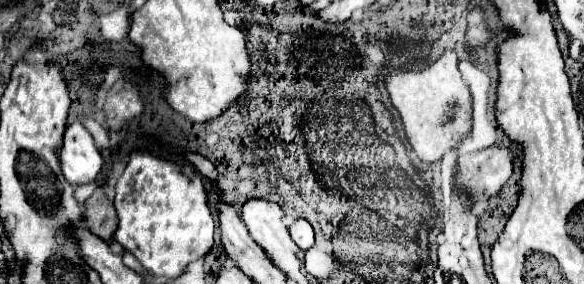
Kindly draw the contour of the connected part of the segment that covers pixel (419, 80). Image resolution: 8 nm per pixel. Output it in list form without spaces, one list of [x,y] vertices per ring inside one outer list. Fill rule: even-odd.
[[[446,51],[438,61],[434,61],[428,69],[420,73],[390,73],[386,77],[386,89],[390,93],[392,105],[398,109],[404,121],[406,137],[422,161],[434,163],[456,153],[460,143],[468,137],[472,127],[472,95],[460,79],[458,57],[452,51]]]

